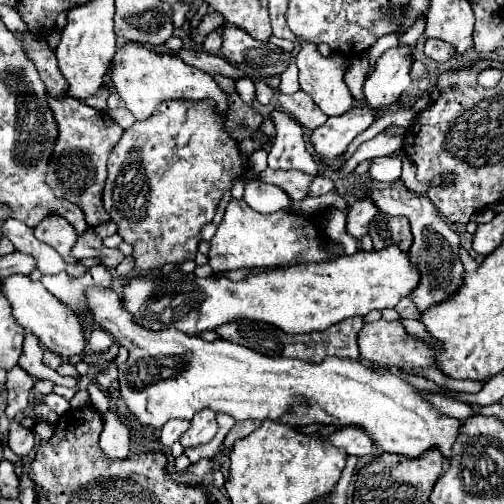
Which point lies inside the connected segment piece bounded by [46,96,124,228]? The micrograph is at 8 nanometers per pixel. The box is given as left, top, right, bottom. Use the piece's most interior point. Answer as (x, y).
(77, 170)

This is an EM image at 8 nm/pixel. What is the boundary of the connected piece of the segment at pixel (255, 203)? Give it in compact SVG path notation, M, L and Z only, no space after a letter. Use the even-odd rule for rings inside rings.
M254 180L246 184L244 200L248 202L250 208L254 208L260 214L274 214L278 210L288 210L292 202L288 194L284 194L284 190L280 190L278 186Z

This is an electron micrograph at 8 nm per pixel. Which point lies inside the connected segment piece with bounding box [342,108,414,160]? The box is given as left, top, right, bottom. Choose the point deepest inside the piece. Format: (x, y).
(401, 117)

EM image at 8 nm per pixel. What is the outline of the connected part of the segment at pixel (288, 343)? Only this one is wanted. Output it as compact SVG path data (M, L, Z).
M356 316L356 318L348 318L348 320L342 320L334 326L330 326L328 330L322 330L318 334L286 334L284 330L276 328L276 326L270 326L266 322L250 322L250 320L236 320L236 322L226 322L222 326L216 328L216 334L222 338L222 340L228 340L228 342L234 342L234 344L242 344L246 348L252 348L264 356L272 356L272 358L278 358L278 356L286 356L286 358L304 358L304 360L310 360L310 362L322 362L326 356L348 356L348 358L360 358L358 354L358 344L356 344L356 336L360 332L360 328L364 326L362 318Z

